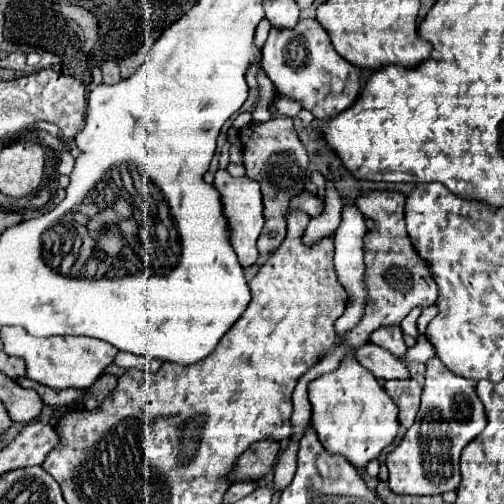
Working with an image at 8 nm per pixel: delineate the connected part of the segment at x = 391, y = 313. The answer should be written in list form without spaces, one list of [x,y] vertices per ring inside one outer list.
[[[367,192],[359,194],[355,204],[357,208],[365,214],[365,218],[371,218],[375,222],[373,230],[367,232],[365,236],[365,284],[367,284],[367,304],[365,304],[365,316],[359,322],[359,326],[345,336],[345,340],[335,347],[331,352],[327,352],[317,366],[313,366],[303,378],[299,378],[297,388],[293,392],[293,414],[291,414],[291,426],[293,426],[293,436],[289,438],[287,448],[279,454],[277,464],[275,464],[275,490],[287,488],[287,484],[293,480],[295,466],[297,466],[297,450],[299,450],[299,438],[303,436],[305,428],[311,422],[311,404],[307,398],[307,386],[311,380],[319,378],[321,374],[327,374],[339,367],[341,360],[351,352],[363,346],[369,336],[381,328],[381,326],[399,326],[401,320],[417,306],[425,308],[435,304],[437,300],[437,284],[431,278],[431,270],[423,258],[415,254],[415,248],[411,246],[411,238],[407,238],[407,228],[403,222],[403,206],[405,206],[405,194],[401,192]]]

